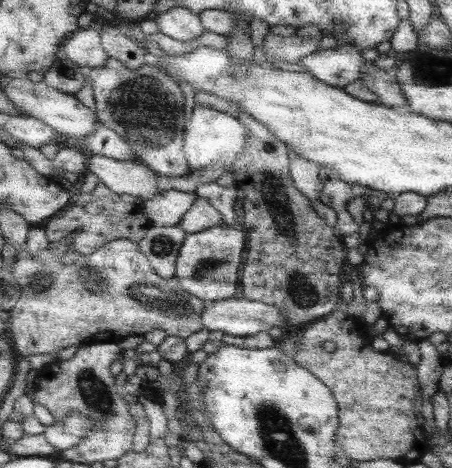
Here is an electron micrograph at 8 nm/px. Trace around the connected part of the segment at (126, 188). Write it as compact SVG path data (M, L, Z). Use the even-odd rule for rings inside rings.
M61 139L57 142L61 147L74 146L87 159L87 169L90 169L99 181L110 191L120 195L132 195L140 201L150 200L163 191L158 188L157 176L149 167L136 161L118 161L104 158L85 151L82 140L71 141Z

